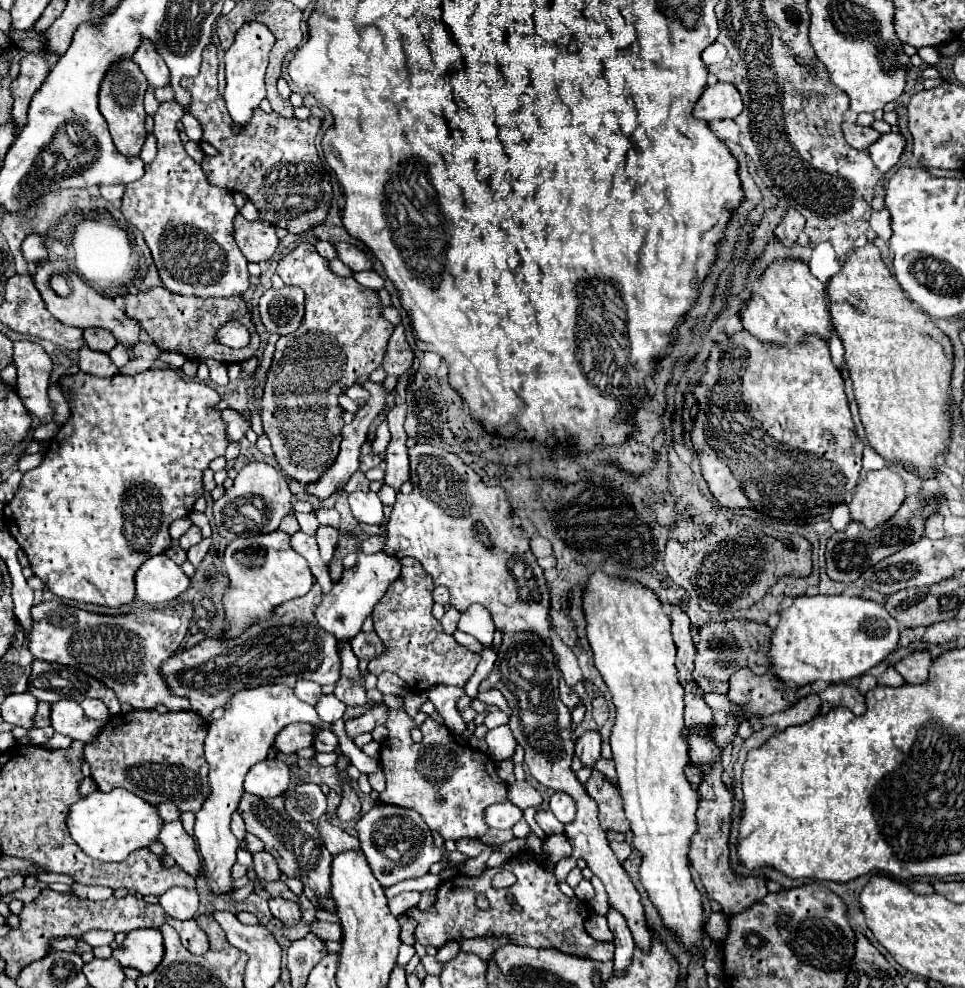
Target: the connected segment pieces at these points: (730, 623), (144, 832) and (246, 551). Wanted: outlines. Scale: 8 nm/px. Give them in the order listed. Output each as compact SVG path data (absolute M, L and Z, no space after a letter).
M724 620L724 622L708 622L698 630L696 642L696 668L694 680L698 680L698 688L702 692L728 692L728 680L740 668L750 668L754 674L768 672L768 646L770 646L772 628L768 624L760 624L754 620Z
M116 788L112 792L92 792L70 806L66 816L66 826L74 842L94 860L102 862L122 862L126 856L138 848L148 846L156 840L158 830L162 828L162 818L156 808L136 794Z
M282 530L232 540L224 552L224 566L230 578L222 598L228 616L228 626L224 632L226 638L232 638L234 634L238 636L250 624L270 618L276 606L304 596L314 584L308 562L290 546L290 534Z

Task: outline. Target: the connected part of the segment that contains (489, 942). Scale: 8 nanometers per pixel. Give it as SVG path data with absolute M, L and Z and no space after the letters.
M472 938L472 940L462 940L460 950L464 952L474 952L482 960L488 960L494 952L494 948L504 946L508 940L506 938Z

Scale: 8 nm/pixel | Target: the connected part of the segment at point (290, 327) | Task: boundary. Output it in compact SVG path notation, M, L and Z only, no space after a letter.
M298 286L266 290L260 298L260 318L270 334L290 334L304 318L304 292Z

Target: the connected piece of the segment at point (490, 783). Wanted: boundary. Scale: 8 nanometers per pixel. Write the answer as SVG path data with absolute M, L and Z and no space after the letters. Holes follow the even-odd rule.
M390 710L390 718L386 722L386 728L390 734L382 742L382 752L380 752L380 766L386 776L386 790L378 798L384 804L394 804L394 806L416 810L424 818L424 822L430 826L430 830L440 832L444 840L482 838L488 832L486 820L482 818L482 814L486 812L486 806L508 800L508 784L496 774L496 766L494 766L496 762L480 750L474 750L470 746L460 746L452 738L452 732L446 726L436 724L432 718L428 718L420 726L424 738L420 744L416 744L410 738L410 730L414 726L416 726L416 722L412 716L406 714L406 710ZM436 794L444 796L444 802L438 802Z

